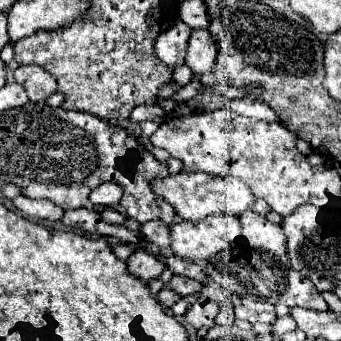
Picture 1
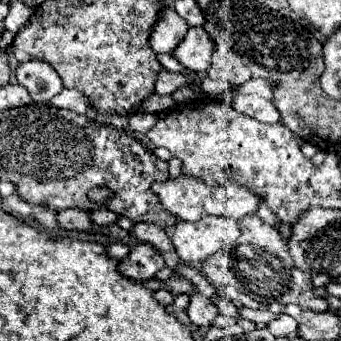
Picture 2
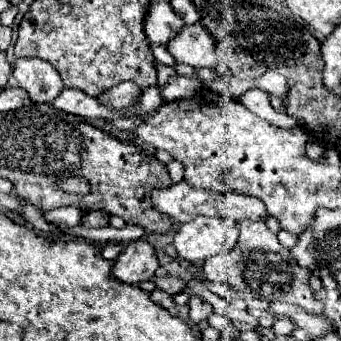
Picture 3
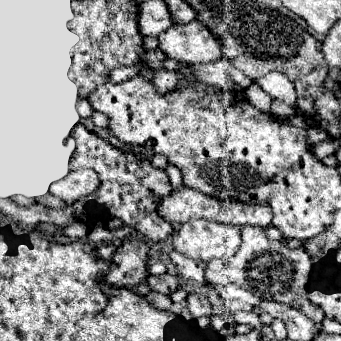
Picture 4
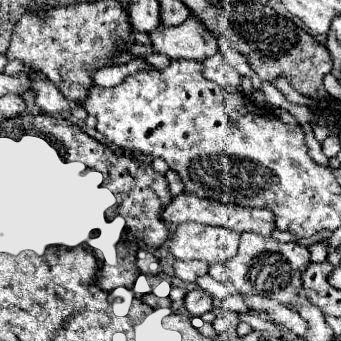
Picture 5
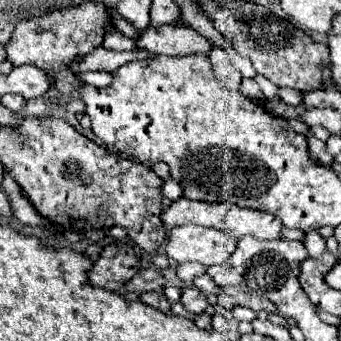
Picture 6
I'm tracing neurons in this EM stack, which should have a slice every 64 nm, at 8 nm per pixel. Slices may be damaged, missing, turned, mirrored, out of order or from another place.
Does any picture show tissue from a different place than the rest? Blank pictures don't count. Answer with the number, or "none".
none

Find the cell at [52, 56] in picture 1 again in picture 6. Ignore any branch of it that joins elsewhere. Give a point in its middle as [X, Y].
[51, 42]

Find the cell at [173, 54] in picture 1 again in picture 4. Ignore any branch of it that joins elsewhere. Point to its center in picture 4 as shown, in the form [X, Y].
[154, 17]

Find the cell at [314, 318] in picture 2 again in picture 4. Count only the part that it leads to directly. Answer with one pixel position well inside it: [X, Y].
[300, 328]

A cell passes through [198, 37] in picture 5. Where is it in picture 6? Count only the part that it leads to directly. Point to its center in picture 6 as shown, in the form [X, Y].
[161, 40]

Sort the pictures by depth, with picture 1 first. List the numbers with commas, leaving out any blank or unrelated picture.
1, 2, 3, 4, 5, 6

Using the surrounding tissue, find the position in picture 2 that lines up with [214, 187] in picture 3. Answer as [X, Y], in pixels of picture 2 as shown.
[214, 187]

